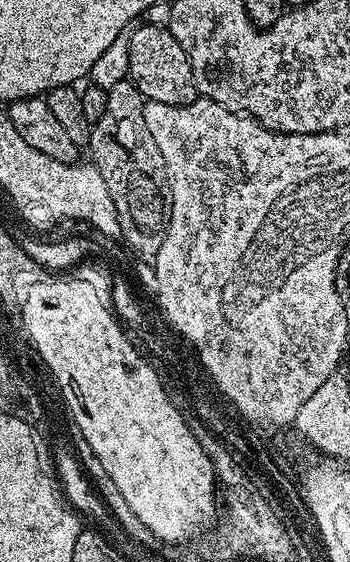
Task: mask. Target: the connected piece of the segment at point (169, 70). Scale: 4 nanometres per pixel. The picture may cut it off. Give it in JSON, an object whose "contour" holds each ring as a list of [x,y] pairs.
{"contour":[[[138,24],[129,39],[129,75],[128,80],[141,93],[146,101],[167,103],[168,105],[190,105],[198,100],[199,94],[193,76],[191,63],[187,63],[187,55],[183,55],[183,47],[175,40],[175,35],[164,24]]]}

